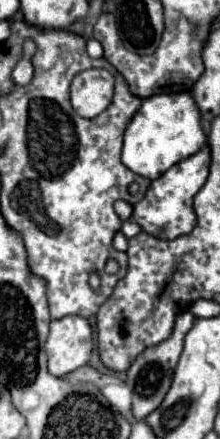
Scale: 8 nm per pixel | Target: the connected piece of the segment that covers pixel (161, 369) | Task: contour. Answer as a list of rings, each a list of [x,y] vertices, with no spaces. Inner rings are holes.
[[[182,311],[178,317],[176,317],[176,323],[174,323],[174,329],[170,333],[170,337],[158,345],[152,345],[152,347],[146,347],[136,359],[134,363],[130,365],[130,369],[126,371],[126,383],[130,385],[132,393],[134,393],[134,399],[132,399],[132,413],[136,419],[144,419],[148,413],[152,413],[164,399],[164,395],[168,393],[170,389],[170,379],[174,375],[174,369],[176,369],[176,363],[178,363],[178,357],[182,353],[182,339],[184,335],[188,333],[188,329],[192,327],[192,321],[194,321],[194,315],[190,311]]]

